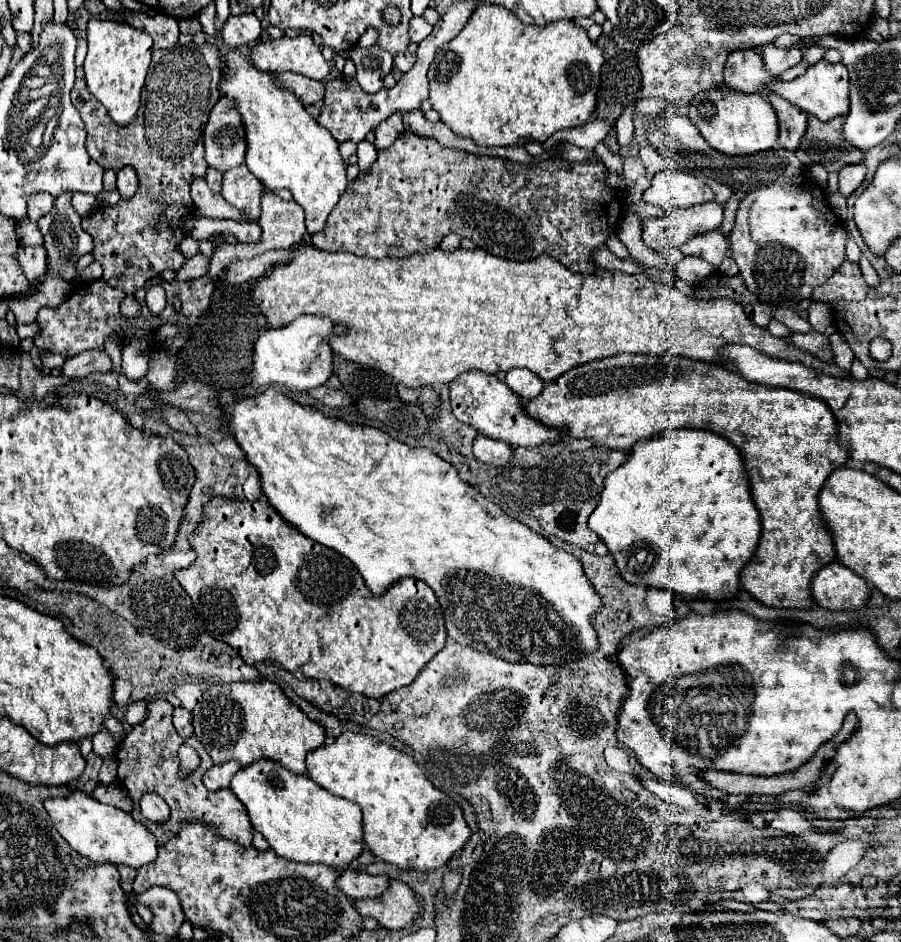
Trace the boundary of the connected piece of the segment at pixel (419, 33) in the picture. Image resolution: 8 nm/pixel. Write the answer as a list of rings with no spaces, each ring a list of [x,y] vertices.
[[[413,18],[409,24],[409,36],[411,42],[423,42],[431,34],[433,26],[425,18]]]

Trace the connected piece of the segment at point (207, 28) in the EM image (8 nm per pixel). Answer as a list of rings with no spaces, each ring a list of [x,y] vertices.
[[[210,3],[207,7],[205,7],[198,16],[199,22],[203,27],[203,31],[210,36],[214,36],[216,33],[215,30],[215,15],[216,15],[216,7],[215,3]]]

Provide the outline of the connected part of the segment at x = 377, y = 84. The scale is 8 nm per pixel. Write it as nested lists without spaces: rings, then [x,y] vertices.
[[[353,46],[345,52],[345,58],[353,60],[357,66],[357,82],[369,94],[383,88],[383,78],[393,70],[393,56],[379,46]]]

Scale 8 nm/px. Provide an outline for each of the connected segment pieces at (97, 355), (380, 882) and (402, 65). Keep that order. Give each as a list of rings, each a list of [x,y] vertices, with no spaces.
[[[85,350],[77,356],[71,356],[61,368],[61,372],[69,378],[83,378],[91,372],[105,374],[109,370],[111,370],[111,360],[103,350]]]
[[[347,868],[339,874],[335,886],[349,898],[361,900],[361,898],[377,898],[385,892],[389,878],[387,876],[371,876],[367,872],[357,872],[353,868]]]
[[[401,52],[401,54],[395,56],[395,66],[397,66],[401,72],[409,72],[409,70],[413,68],[415,60],[417,60],[415,54],[411,54],[411,52]]]

